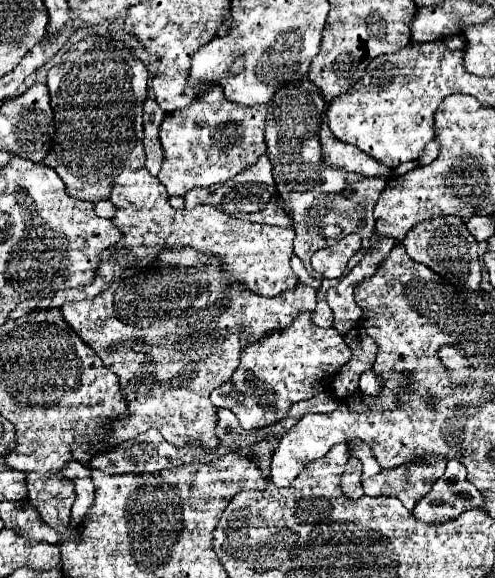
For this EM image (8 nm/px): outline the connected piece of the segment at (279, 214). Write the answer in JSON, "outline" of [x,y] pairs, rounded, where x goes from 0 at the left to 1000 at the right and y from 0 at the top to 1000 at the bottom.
{"outline":[[[531,268],[519,279],[519,285],[511,285],[511,292],[495,292],[495,299],[483,299],[479,306],[463,310],[455,324],[418,324],[418,327],[382,330],[374,337],[374,362],[390,362],[398,355],[430,355],[467,375],[499,379],[511,386],[584,393],[584,375],[576,375],[576,365],[560,355],[560,327],[556,327],[556,313],[547,303],[547,282],[539,268]]]}

